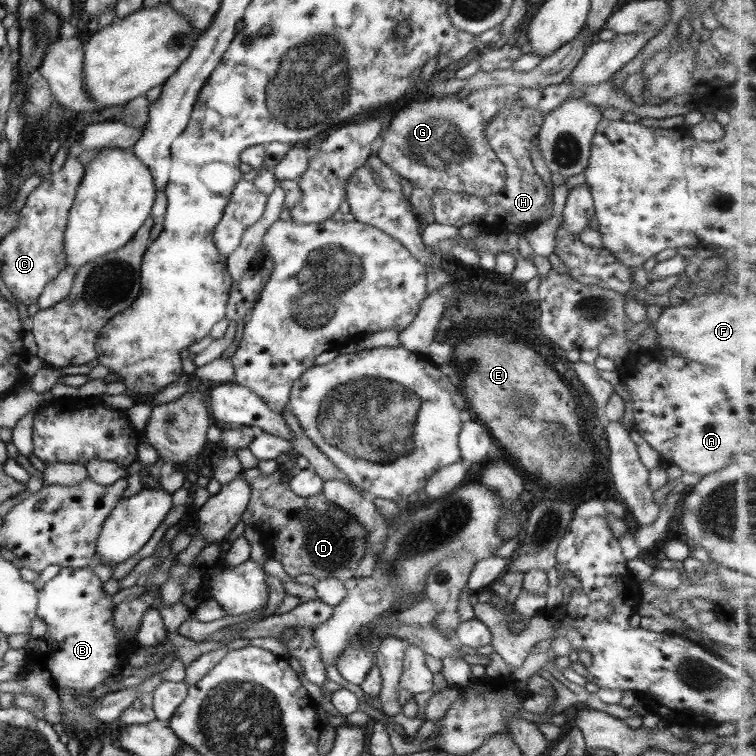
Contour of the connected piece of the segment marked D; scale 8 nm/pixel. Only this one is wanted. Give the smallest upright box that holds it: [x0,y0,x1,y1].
[240,467,367,580]

